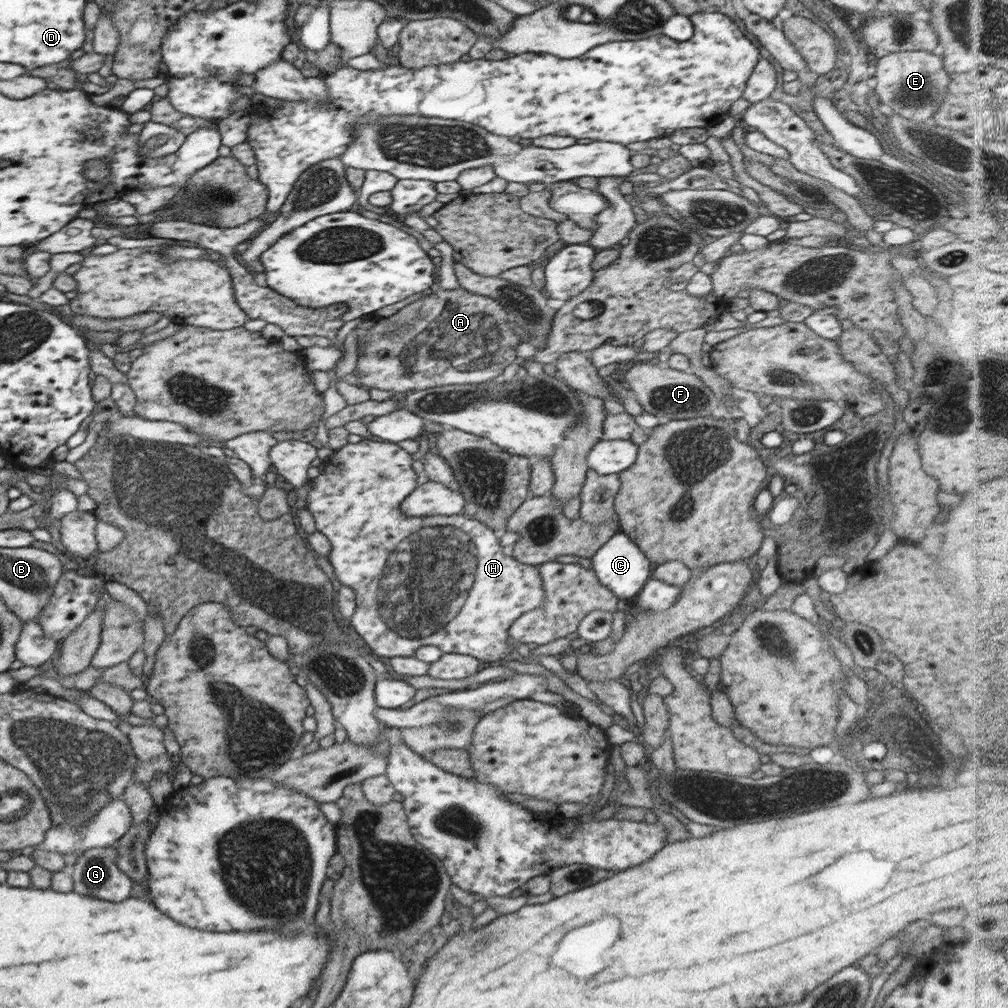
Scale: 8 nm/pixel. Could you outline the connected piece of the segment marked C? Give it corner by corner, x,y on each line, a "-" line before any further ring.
622,533
612,536
606,544
603,544
594,556
591,556
593,571
598,580
611,590
619,599
632,598
636,596
646,581
652,578
655,565
643,553
639,545
628,539

